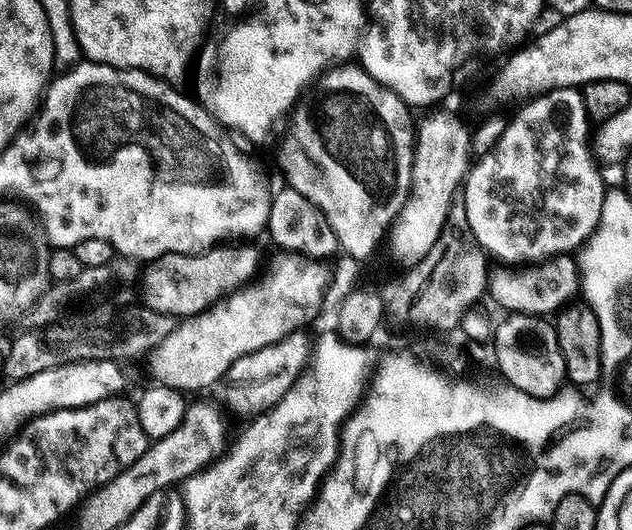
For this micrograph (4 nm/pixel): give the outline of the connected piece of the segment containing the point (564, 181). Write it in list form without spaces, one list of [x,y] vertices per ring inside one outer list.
[[[555,88],[553,92],[546,92],[543,96],[529,99],[521,108],[524,109],[513,120],[509,119],[505,123],[503,131],[496,136],[496,145],[477,164],[475,161],[469,167],[468,175],[462,187],[465,192],[466,213],[470,220],[470,230],[476,241],[480,243],[481,248],[489,257],[495,258],[497,256],[498,259],[505,260],[508,264],[521,263],[520,265],[523,265],[525,262],[543,262],[553,256],[575,253],[598,226],[602,214],[606,183],[604,184],[603,178],[600,177],[599,170],[601,171],[601,169],[599,167],[596,167],[596,169],[590,164],[590,162],[592,163],[590,128],[588,132],[590,121],[584,105],[584,94],[580,88]]]

